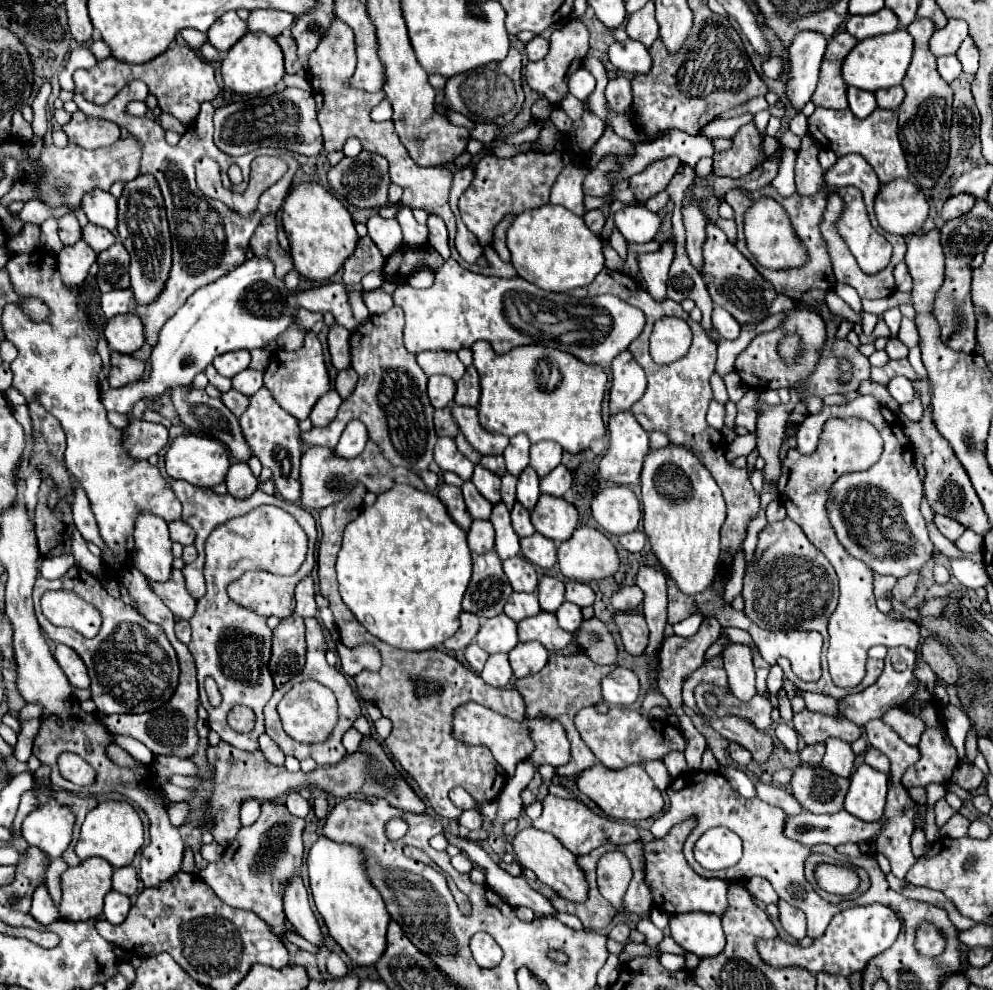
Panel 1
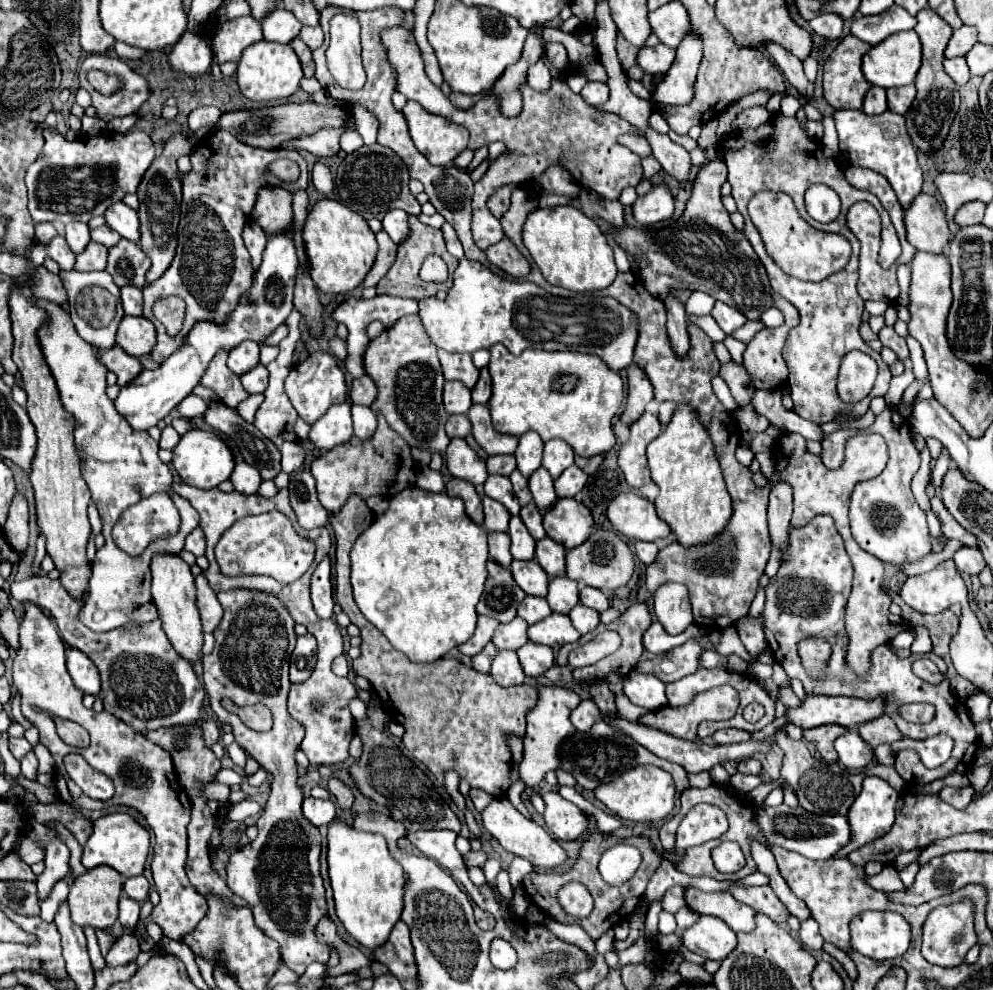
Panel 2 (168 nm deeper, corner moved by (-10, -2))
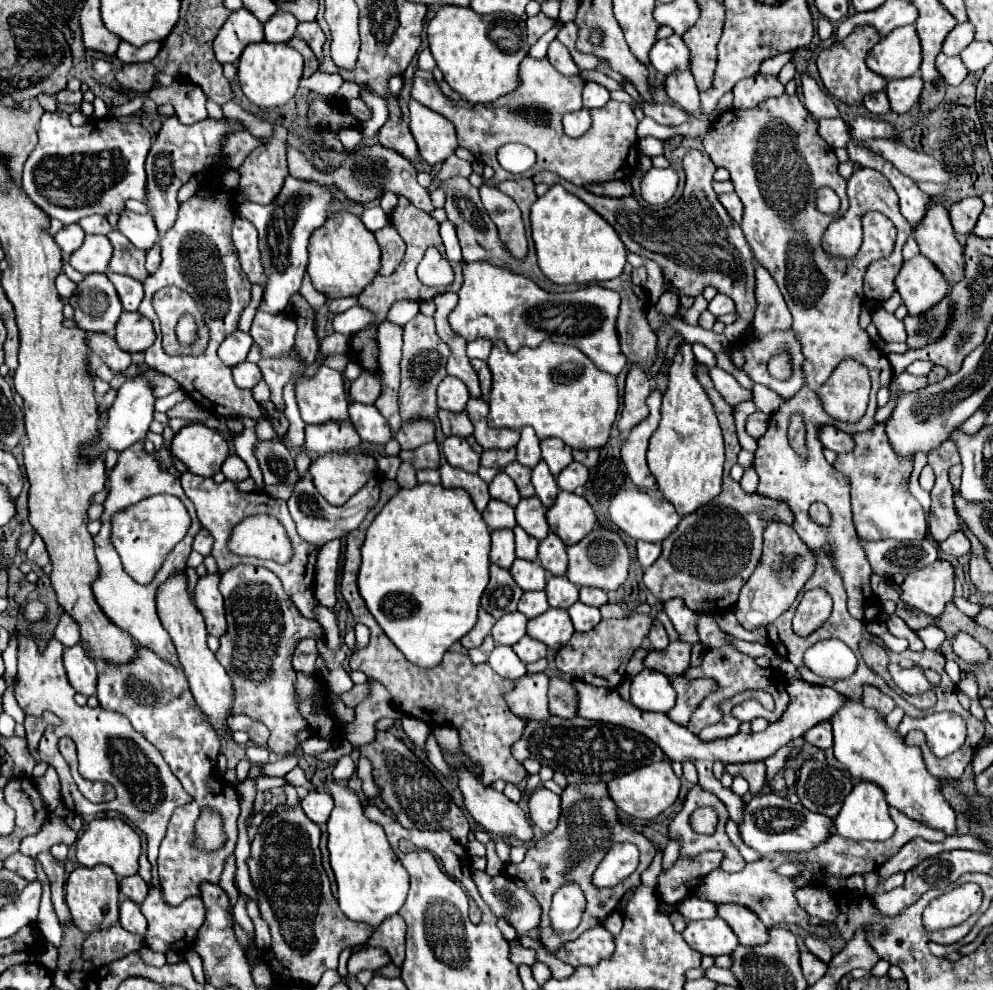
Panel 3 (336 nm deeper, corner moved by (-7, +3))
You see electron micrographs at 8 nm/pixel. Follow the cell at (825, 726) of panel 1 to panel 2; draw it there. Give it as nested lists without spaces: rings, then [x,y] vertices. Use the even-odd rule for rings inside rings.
[[[833,723],[833,725],[819,725],[815,729],[803,729],[803,737],[817,747],[817,751],[821,753],[823,759],[837,761],[839,757],[837,757],[837,751],[833,749],[833,743],[839,735],[845,735],[847,731],[849,731],[847,727]]]

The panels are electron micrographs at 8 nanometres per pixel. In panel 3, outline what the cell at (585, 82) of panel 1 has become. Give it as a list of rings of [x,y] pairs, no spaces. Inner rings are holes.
[[[586,82],[584,86],[584,108],[592,110],[592,108],[602,108],[606,102],[610,100],[610,92],[596,84],[596,82]]]

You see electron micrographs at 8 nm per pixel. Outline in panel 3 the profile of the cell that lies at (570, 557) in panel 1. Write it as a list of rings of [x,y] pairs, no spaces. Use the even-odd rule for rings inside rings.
[[[608,528],[592,530],[586,538],[582,538],[578,544],[568,548],[568,572],[566,578],[576,586],[596,586],[600,590],[618,590],[626,578],[630,568],[630,554],[624,544],[624,540]]]

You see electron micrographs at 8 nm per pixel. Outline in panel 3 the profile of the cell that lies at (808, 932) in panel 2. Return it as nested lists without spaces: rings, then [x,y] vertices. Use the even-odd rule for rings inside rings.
[[[808,936],[806,938],[806,948],[816,956],[816,958],[820,958],[822,962],[830,962],[832,960],[832,950],[830,950],[830,946],[824,942],[824,940],[816,940],[814,936]]]

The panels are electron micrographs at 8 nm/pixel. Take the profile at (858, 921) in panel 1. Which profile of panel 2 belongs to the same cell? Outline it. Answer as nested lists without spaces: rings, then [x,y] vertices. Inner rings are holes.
[[[863,911],[851,919],[849,951],[857,951],[869,959],[895,959],[901,957],[911,943],[911,927],[903,915],[895,911]]]

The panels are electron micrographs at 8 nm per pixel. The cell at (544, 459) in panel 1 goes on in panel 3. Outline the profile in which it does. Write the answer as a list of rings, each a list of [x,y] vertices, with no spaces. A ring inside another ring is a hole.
[[[558,438],[542,440],[542,460],[548,464],[550,472],[558,476],[572,462],[572,448]]]

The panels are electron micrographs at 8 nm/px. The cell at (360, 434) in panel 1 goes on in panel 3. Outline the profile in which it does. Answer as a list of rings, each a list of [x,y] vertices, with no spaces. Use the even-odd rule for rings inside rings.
[[[352,402],[350,404],[350,418],[352,418],[356,432],[360,434],[360,438],[364,442],[384,446],[392,438],[392,430],[390,430],[386,418],[378,412],[378,408],[374,404],[366,406],[366,404]]]

